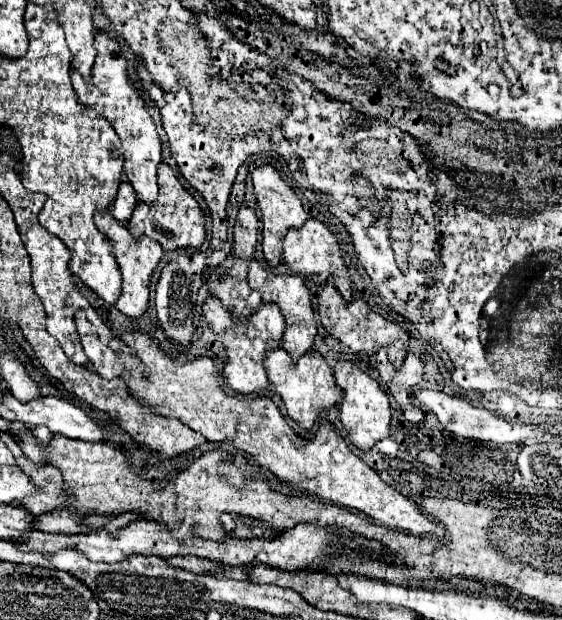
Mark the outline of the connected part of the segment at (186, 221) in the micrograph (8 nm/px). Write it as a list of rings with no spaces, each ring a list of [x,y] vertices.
[[[167,163],[159,165],[159,195],[155,203],[139,201],[129,219],[131,235],[147,235],[163,245],[163,251],[173,251],[177,247],[201,247],[205,241],[205,213],[197,199],[181,185],[173,167]]]

